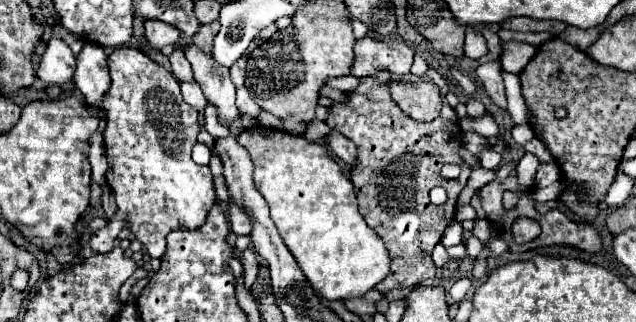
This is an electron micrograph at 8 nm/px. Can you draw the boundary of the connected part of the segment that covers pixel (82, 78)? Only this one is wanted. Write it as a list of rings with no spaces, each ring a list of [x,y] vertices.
[[[85,42],[77,54],[77,68],[73,76],[75,86],[85,94],[89,106],[101,108],[101,98],[109,88],[109,68],[107,54],[99,44]]]

